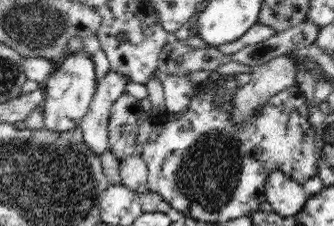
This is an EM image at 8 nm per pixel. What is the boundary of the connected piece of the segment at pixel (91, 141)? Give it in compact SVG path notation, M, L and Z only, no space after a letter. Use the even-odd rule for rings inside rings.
M109 70L95 88L90 108L82 118L80 127L83 141L96 158L101 159L102 154L109 150L107 124L110 109L114 99L118 98L120 93L124 93L124 82L128 81Z

